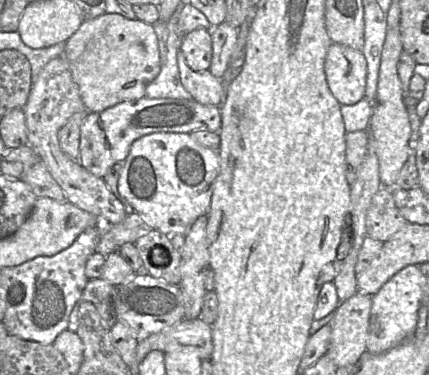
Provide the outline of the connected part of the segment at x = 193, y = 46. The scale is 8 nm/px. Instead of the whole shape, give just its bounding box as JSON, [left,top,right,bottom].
[180,28,212,72]

